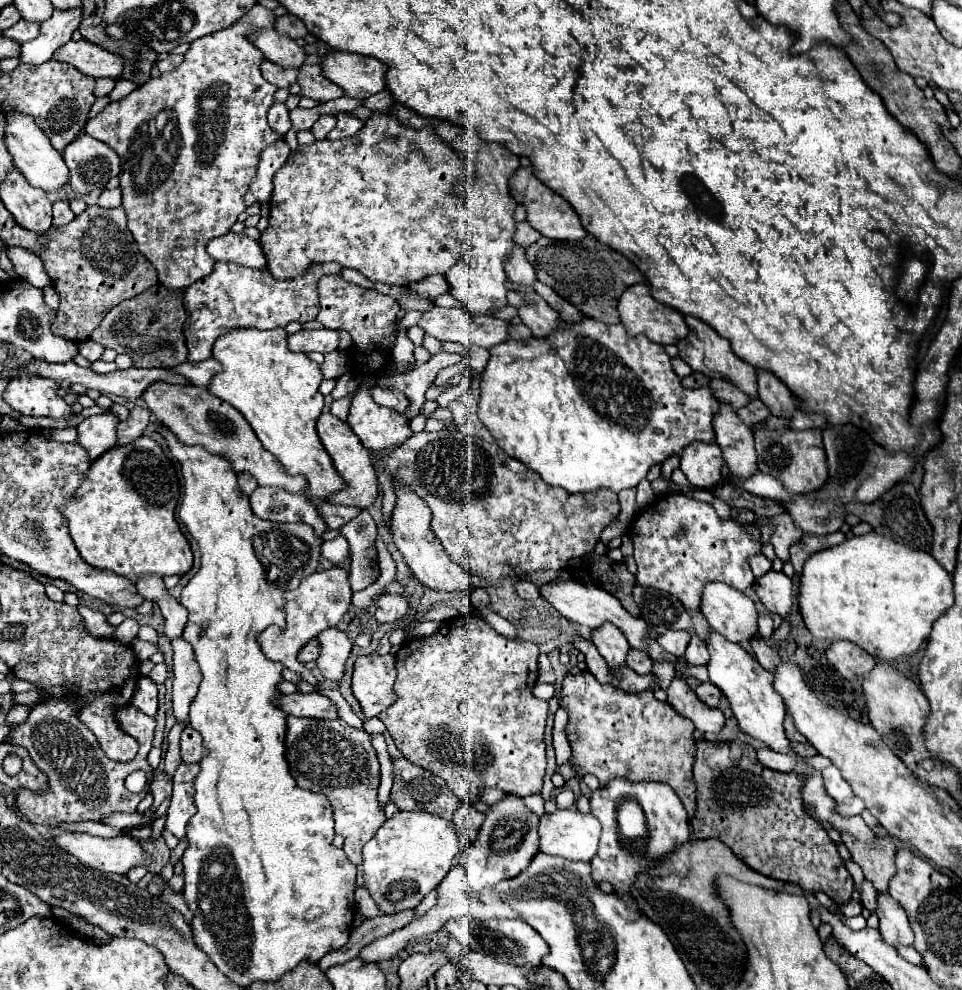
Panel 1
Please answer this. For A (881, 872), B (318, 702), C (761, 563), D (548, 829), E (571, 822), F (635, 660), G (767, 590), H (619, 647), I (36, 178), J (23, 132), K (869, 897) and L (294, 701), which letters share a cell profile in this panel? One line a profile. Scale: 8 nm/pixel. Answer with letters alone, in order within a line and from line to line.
A
B L
C
D E
F
G
H
I J
K

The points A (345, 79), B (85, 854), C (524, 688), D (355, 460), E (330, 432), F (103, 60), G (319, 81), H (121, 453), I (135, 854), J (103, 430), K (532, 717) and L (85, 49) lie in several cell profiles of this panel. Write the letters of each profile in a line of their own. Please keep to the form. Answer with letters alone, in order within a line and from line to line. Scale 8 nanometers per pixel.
A
B I
C K
D E
F L
G
H
J

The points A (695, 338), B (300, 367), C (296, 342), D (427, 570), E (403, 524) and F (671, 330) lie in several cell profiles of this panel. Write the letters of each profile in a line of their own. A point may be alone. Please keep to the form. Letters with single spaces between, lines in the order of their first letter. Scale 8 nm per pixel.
A
B
C
D E
F

